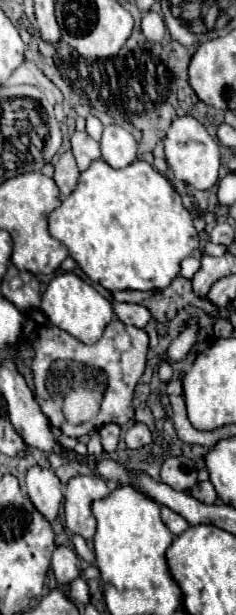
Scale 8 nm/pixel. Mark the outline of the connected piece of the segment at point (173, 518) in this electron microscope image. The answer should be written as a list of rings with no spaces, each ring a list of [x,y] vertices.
[[[161,507],[161,519],[163,519],[163,523],[169,527],[169,531],[173,535],[179,535],[179,533],[183,533],[189,527],[189,523],[179,513],[171,511],[169,507]]]

